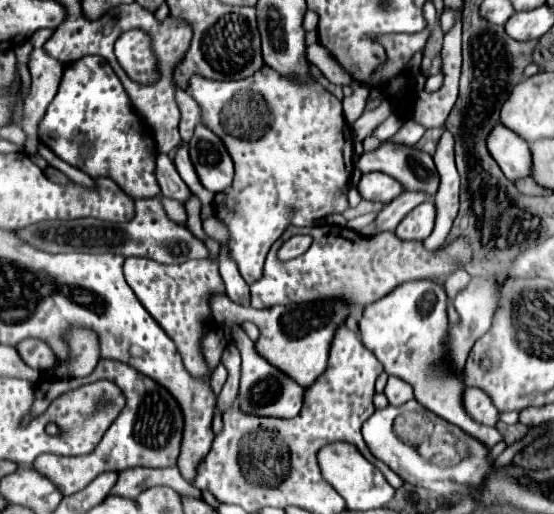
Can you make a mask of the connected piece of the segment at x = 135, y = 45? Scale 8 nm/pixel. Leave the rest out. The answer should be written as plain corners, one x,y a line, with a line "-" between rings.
143,30
125,32
117,40
117,60
127,68
129,78
144,84
155,82
159,77
157,60
151,52
149,38

